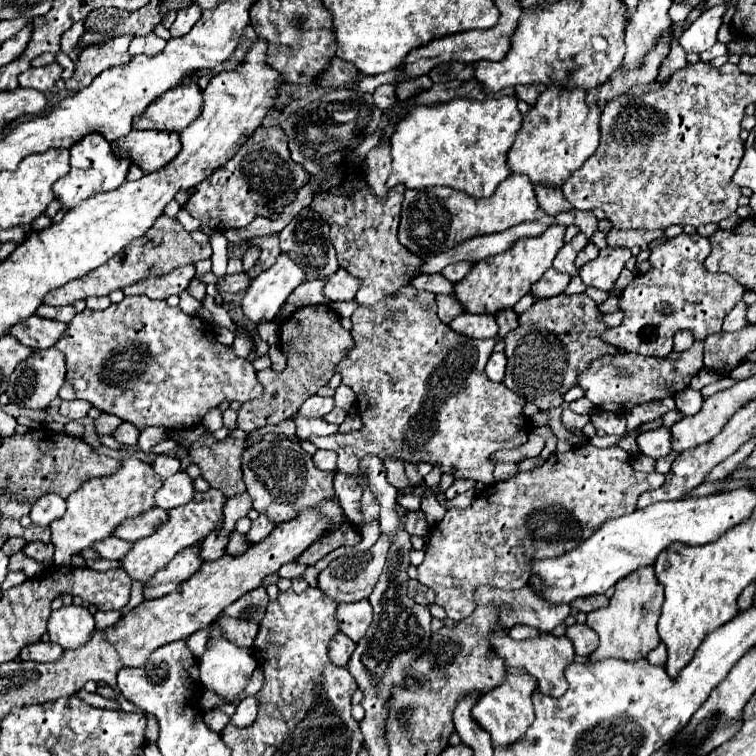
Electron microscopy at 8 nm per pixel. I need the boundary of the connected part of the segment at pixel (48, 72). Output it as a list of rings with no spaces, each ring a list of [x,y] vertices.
[[[53,61],[47,67],[31,67],[29,71],[19,75],[19,85],[21,87],[29,87],[29,89],[37,89],[37,91],[51,91],[55,87],[55,83],[61,79],[63,69],[59,67],[57,61]]]

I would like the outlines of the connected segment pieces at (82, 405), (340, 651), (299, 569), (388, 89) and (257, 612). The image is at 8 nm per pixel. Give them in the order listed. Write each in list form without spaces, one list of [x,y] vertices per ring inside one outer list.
[[[63,401],[59,405],[59,411],[61,411],[61,415],[65,415],[65,417],[69,417],[73,421],[79,421],[79,419],[87,417],[87,413],[91,411],[91,407],[93,405],[85,403],[85,401]]]
[[[337,633],[329,643],[329,659],[339,667],[345,667],[349,663],[353,651],[355,651],[355,643],[343,633]]]
[[[287,563],[283,565],[279,571],[277,571],[281,577],[287,577],[287,579],[295,579],[303,573],[303,565],[301,563]]]
[[[381,85],[375,89],[373,93],[373,99],[375,99],[375,105],[379,109],[389,109],[393,103],[397,103],[397,97],[395,97],[395,85]]]
[[[257,587],[249,593],[245,593],[243,597],[239,597],[233,605],[229,605],[223,613],[227,617],[235,617],[235,619],[245,619],[245,621],[261,621],[261,617],[265,615],[269,597],[265,593],[263,587]]]

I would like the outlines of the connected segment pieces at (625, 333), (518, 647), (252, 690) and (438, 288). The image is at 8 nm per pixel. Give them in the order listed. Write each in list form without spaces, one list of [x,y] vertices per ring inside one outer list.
[[[681,233],[679,237],[667,239],[665,243],[657,245],[651,249],[651,271],[645,275],[637,275],[621,293],[619,299],[619,307],[625,311],[625,319],[619,327],[613,327],[609,331],[605,331],[601,337],[611,343],[613,347],[621,349],[621,351],[633,351],[633,353],[641,353],[641,355],[655,355],[655,357],[665,357],[673,351],[673,335],[679,329],[689,329],[693,331],[695,339],[703,341],[707,335],[711,333],[719,333],[725,315],[743,299],[745,295],[745,287],[741,287],[741,283],[737,283],[731,275],[715,275],[705,271],[703,261],[705,257],[711,253],[711,245],[707,237],[701,235],[687,235]]]
[[[497,633],[493,639],[493,647],[501,657],[505,657],[507,667],[521,667],[527,673],[531,673],[537,679],[537,687],[543,695],[549,697],[561,697],[567,691],[567,679],[563,675],[565,667],[573,663],[575,649],[573,643],[567,637],[553,637],[551,633],[541,633],[535,639],[525,639],[525,641],[515,641],[509,635],[505,637],[503,633]]]
[[[257,667],[257,669],[253,671],[253,677],[249,679],[249,683],[247,683],[241,699],[243,699],[243,697],[249,697],[249,695],[255,695],[255,693],[263,687],[263,683],[265,683],[265,675],[261,675],[261,667]]]
[[[437,273],[437,275],[417,275],[413,279],[413,287],[423,289],[423,291],[431,291],[435,295],[453,293],[453,283],[449,283],[449,279],[445,279],[441,273]]]

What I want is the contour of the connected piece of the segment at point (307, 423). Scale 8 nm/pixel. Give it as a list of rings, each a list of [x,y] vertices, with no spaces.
[[[299,417],[295,419],[295,425],[297,425],[297,437],[303,441],[303,439],[311,439],[315,435],[333,435],[337,433],[337,425],[333,423],[327,423],[323,419],[305,419],[305,417]]]

